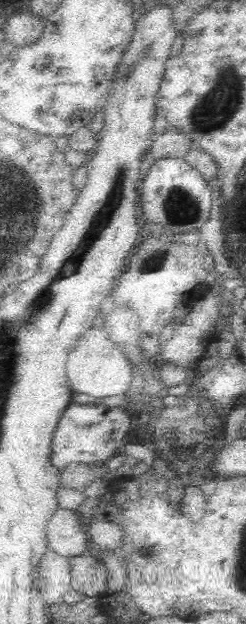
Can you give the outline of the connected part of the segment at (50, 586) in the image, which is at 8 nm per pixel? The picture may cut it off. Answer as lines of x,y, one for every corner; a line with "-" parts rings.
49,550
43,555
40,563
40,576
42,577
42,592
46,595
48,605
57,603
60,596
70,591
69,559

